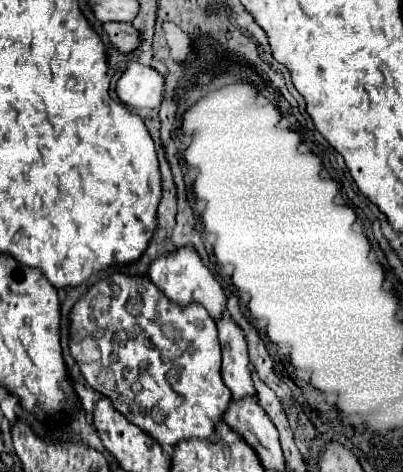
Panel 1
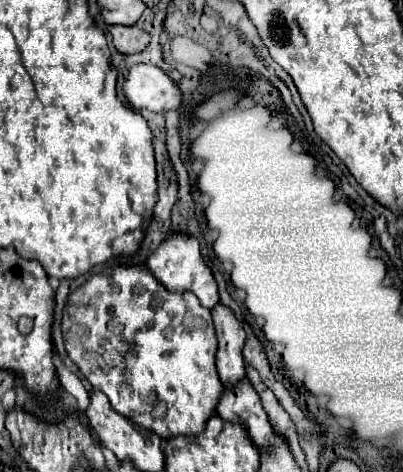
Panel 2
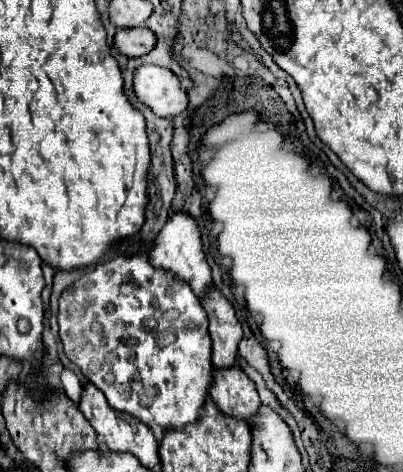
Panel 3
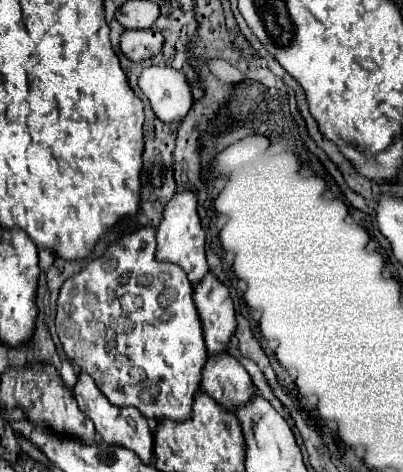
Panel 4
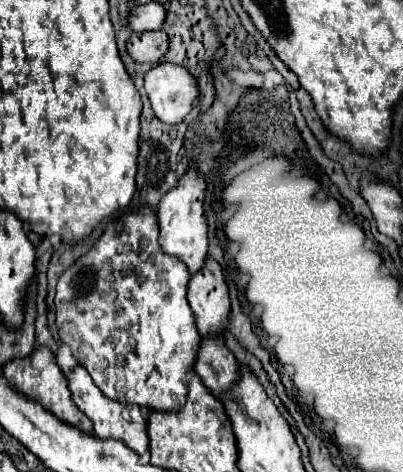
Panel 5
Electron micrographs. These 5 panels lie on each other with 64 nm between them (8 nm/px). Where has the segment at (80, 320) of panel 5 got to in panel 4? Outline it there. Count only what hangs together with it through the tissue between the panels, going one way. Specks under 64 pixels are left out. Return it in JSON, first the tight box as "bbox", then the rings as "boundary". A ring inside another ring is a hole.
{"bbox":[56,228,208,422],"boundary":[[[140,228],[132,234],[124,234],[102,258],[92,260],[82,272],[68,278],[58,296],[56,332],[64,346],[64,354],[78,364],[82,372],[92,376],[114,406],[134,406],[150,420],[184,422],[192,416],[192,404],[200,390],[208,350],[202,320],[192,300],[192,284],[176,264],[160,264],[154,260],[154,234],[154,228]]]}

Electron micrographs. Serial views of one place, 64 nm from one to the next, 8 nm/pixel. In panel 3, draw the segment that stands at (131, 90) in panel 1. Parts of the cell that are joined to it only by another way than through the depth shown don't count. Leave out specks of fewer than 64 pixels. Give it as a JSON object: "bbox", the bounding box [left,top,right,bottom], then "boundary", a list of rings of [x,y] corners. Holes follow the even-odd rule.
{"bbox":[134,66,188,118],"boundary":[[[140,66],[134,72],[134,94],[148,106],[154,114],[170,118],[188,106],[186,90],[180,86],[178,78],[160,66]]]}

